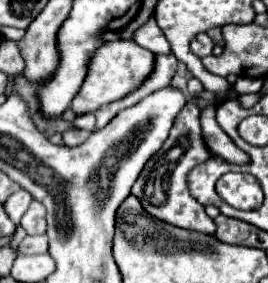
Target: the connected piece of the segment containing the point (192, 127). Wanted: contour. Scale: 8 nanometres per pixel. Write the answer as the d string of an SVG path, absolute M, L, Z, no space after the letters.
M188 103L180 111L180 117L176 117L176 125L170 129L168 139L164 141L160 151L150 157L150 161L144 165L142 173L138 175L138 179L132 187L132 195L138 197L142 207L160 221L166 221L166 223L182 227L182 229L194 229L194 231L214 235L214 231L216 231L214 221L206 215L204 207L194 197L190 197L190 193L186 189L188 171L214 157L214 153L206 147L206 141L202 137L200 113L202 113L202 109L196 103Z

